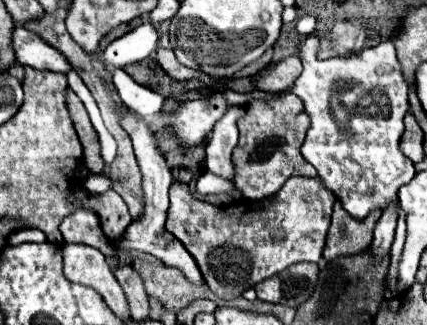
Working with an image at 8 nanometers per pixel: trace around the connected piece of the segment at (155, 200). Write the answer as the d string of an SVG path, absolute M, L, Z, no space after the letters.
M127 111L127 113L121 113L121 125L127 129L129 137L133 139L133 147L135 147L135 155L137 155L137 161L139 161L139 167L141 167L141 173L143 173L143 191L145 191L145 211L139 219L135 219L127 231L125 231L125 237L121 241L115 241L117 245L121 245L123 251L127 249L137 249L137 251L143 251L143 253L151 253L155 255L159 261L163 261L165 265L171 265L175 269L181 269L183 275L191 281L191 285L197 285L197 287L207 287L195 259L191 257L191 253L181 245L179 239L175 239L163 225L165 225L165 215L167 215L167 209L169 209L169 187L171 187L171 171L165 169L165 159L161 157L161 153L157 153L157 143L155 143L155 137L153 137L153 131L147 127L147 123L137 117L135 113Z

